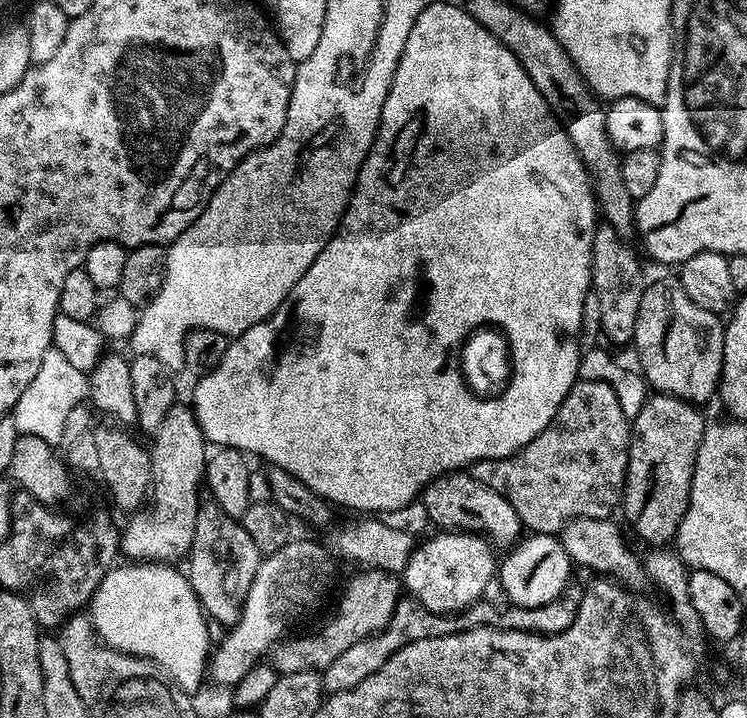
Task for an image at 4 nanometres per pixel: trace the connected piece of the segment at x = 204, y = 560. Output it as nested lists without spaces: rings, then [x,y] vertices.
[[[210,498],[201,503],[198,523],[194,525],[194,542],[186,557],[186,575],[198,598],[205,617],[209,621],[231,626],[238,622],[244,609],[246,594],[258,574],[261,562],[258,546],[254,546],[250,534],[241,526],[237,517],[226,514]]]

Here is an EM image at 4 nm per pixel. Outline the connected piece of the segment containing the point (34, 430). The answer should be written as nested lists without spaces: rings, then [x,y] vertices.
[[[49,350],[42,358],[42,366],[38,366],[38,374],[34,374],[34,382],[30,382],[26,390],[22,390],[22,398],[18,398],[10,415],[14,418],[21,436],[42,438],[42,442],[56,446],[62,438],[66,414],[70,414],[74,406],[85,403],[87,395],[87,375],[82,370],[74,370],[72,363],[66,362],[60,352]]]

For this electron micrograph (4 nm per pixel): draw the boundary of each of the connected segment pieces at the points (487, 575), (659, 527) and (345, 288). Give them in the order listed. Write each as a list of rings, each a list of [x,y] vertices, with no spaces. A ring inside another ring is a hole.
[[[440,530],[435,534],[437,536],[429,535],[425,544],[415,545],[402,573],[403,587],[407,595],[426,606],[426,610],[445,614],[463,612],[487,593],[484,591],[491,580],[493,583],[498,572],[497,553],[493,545],[474,532]]]
[[[652,394],[630,422],[632,440],[628,444],[622,513],[632,523],[633,530],[656,550],[675,541],[688,509],[694,462],[706,427],[706,419],[700,412],[703,411],[688,400]]]
[[[434,2],[430,6],[426,6],[426,10],[422,10],[422,14],[418,14],[418,22],[414,22],[414,30],[410,30],[410,38],[402,50],[402,58],[398,62],[392,85],[382,106],[380,125],[376,128],[376,137],[362,162],[356,185],[351,190],[348,204],[344,207],[344,214],[340,217],[340,225],[336,227],[335,234],[330,238],[330,242],[326,242],[322,254],[318,254],[318,258],[314,258],[310,270],[306,270],[306,274],[302,274],[302,278],[298,278],[298,282],[294,282],[294,290],[290,290],[290,294],[284,299],[282,306],[278,306],[278,310],[273,316],[258,322],[258,326],[250,326],[250,330],[246,330],[241,336],[235,337],[224,351],[222,362],[218,362],[216,369],[213,372],[203,373],[197,379],[200,381],[197,382],[196,389],[192,392],[190,407],[196,415],[196,421],[202,430],[205,441],[212,446],[236,448],[252,458],[261,456],[264,462],[274,467],[281,467],[282,470],[292,474],[294,478],[301,480],[305,486],[316,492],[328,504],[332,506],[341,504],[344,508],[357,508],[360,511],[357,513],[360,514],[393,512],[402,506],[413,503],[423,493],[425,486],[437,480],[439,476],[447,476],[450,472],[467,469],[474,462],[486,458],[513,456],[519,448],[525,448],[534,437],[542,434],[542,430],[546,430],[546,426],[554,418],[558,406],[562,406],[566,394],[578,379],[576,371],[580,365],[582,347],[580,348],[579,342],[576,341],[576,335],[579,334],[580,323],[584,320],[584,303],[587,300],[589,303],[590,300],[592,251],[594,250],[594,234],[597,227],[598,205],[596,194],[592,190],[592,179],[589,178],[587,170],[584,169],[584,164],[578,158],[566,130],[550,110],[546,98],[542,98],[542,94],[538,94],[534,82],[530,82],[530,78],[524,67],[518,62],[518,58],[514,58],[514,54],[510,54],[510,50],[506,50],[506,46],[502,46],[502,42],[498,42],[498,38],[494,38],[492,32],[488,32],[478,22],[474,22],[474,18],[470,18],[470,14],[459,3],[440,4],[440,2]],[[482,332],[508,332],[512,346],[514,346],[514,358],[516,358],[516,376],[514,376],[514,382],[512,382],[508,394],[504,394],[496,402],[492,400],[492,402],[486,402],[486,404],[482,402],[480,396],[476,396],[476,386],[470,382],[470,378],[466,374],[466,350],[468,350],[470,342]]]

